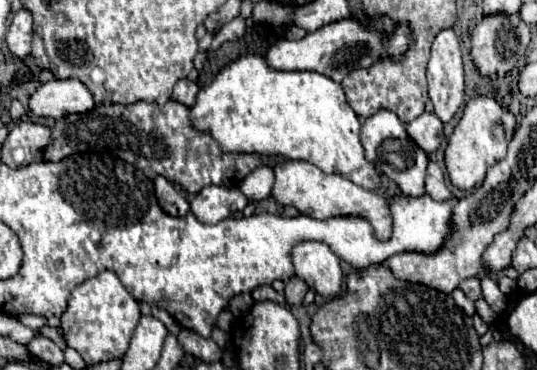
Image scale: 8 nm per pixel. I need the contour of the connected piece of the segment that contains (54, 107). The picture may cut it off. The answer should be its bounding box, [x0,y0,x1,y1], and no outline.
[30,80,96,118]

